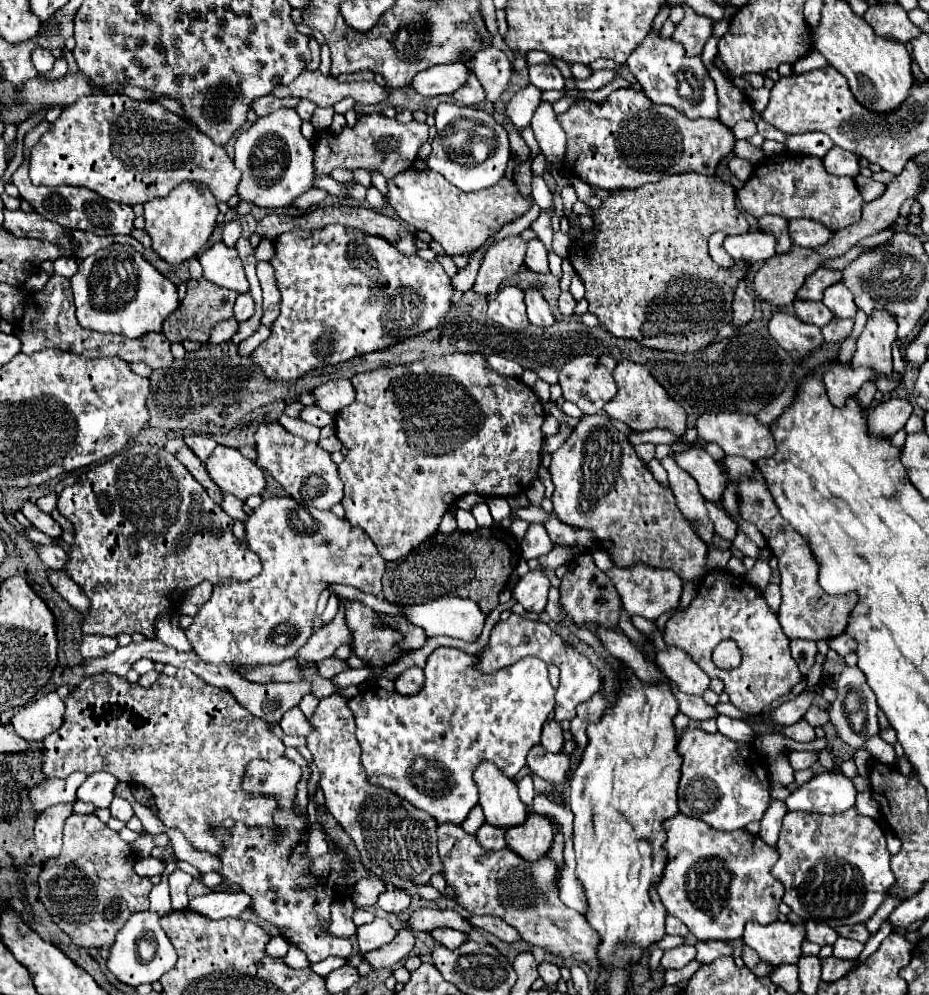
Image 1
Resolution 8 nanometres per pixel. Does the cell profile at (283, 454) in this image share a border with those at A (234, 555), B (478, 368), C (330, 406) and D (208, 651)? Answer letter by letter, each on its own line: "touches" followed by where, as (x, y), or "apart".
A: apart
B: touches (341, 483)
C: apart
D: touches (305, 506)

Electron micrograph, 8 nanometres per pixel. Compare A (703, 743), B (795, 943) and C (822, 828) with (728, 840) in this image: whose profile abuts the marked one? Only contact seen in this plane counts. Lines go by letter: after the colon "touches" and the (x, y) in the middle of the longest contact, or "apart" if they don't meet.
A: touches (709, 825)
B: touches (758, 922)
C: touches (775, 878)

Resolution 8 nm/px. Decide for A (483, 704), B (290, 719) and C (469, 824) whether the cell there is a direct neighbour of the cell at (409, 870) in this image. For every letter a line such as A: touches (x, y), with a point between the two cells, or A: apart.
A: touches (379, 784)
B: touches (310, 728)
C: apart

